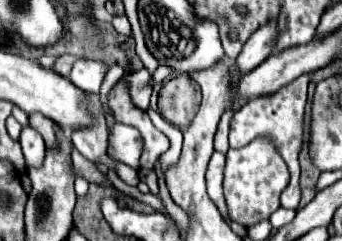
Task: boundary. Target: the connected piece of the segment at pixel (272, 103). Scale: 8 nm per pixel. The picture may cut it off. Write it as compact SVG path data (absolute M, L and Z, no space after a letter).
M302 75L268 97L256 97L256 111L236 111L232 117L232 125L230 125L230 147L234 147L234 149L248 145L256 137L268 137L275 143L280 157L284 159L284 163L288 165L288 171L290 171L290 185L282 191L282 197L280 197L280 205L284 209L296 209L300 203L298 153L302 147L302 127L304 127L304 107L306 107L308 81L310 81L310 77Z

